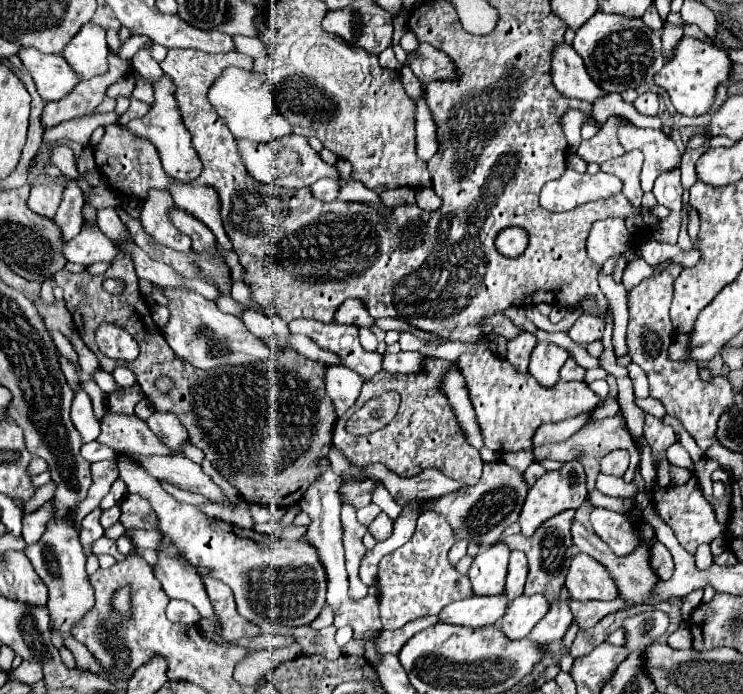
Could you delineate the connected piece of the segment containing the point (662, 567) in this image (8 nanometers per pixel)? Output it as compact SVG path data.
M657 541L653 551L651 551L651 565L653 565L653 569L657 569L659 579L671 579L673 569L675 569L673 559L661 541Z

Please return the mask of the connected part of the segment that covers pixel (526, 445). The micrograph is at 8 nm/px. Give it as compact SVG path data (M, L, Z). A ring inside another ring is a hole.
M479 345L477 349L459 355L455 365L465 377L471 405L477 415L477 425L483 433L483 443L487 449L499 453L531 449L531 437L537 427L575 417L599 403L599 397L587 387L587 383L559 379L557 385L543 387L529 373L519 373L511 363L499 359L487 345Z

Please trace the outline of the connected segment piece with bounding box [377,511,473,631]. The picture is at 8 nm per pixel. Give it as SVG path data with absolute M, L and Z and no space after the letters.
M425 511L417 519L413 537L393 553L379 561L377 589L379 589L379 611L383 629L395 631L413 619L425 615L437 615L445 605L471 597L469 579L449 563L447 553L453 547L453 529L447 519L439 513Z

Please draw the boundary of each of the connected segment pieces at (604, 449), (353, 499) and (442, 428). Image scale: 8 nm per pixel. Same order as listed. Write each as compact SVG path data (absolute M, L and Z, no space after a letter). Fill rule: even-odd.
M621 413L615 415L615 417L605 417L605 419L599 419L599 421L591 421L591 423L587 423L583 429L579 429L575 435L571 435L565 441L539 445L539 447L535 447L535 455L537 455L537 459L549 459L559 462L567 462L579 458L581 465L585 467L585 473L587 473L587 489L591 491L591 489L595 489L595 479L599 475L601 457L605 457L609 451L615 451L615 449L625 449L630 455L630 464L623 476L623 480L629 483L629 481L633 481L634 472L639 467L639 451L637 451L635 441L623 429L623 415Z
M363 481L361 485L353 485L353 483L341 483L339 487L339 495L341 495L341 503L349 503L355 509L361 509L365 505L371 503L371 491L375 487L375 481Z
M425 359L423 373L415 373L415 375L391 375L387 371L377 373L373 379L369 379L363 385L361 395L381 395L385 391L397 391L401 395L401 405L395 419L381 431L357 437L356 443L354 436L345 433L347 419L353 415L353 411L357 411L357 405L353 405L335 423L333 447L339 449L353 465L361 465L361 467L367 467L371 463L381 463L389 471L401 477L413 477L419 475L425 467L435 467L451 479L463 481L467 485L477 483L483 467L479 451L473 449L465 441L465 437L461 437L461 431L457 429L457 421L453 421L453 413L449 413L449 403L445 401L445 397L441 397L439 391L439 381L449 367L451 367L449 361Z

